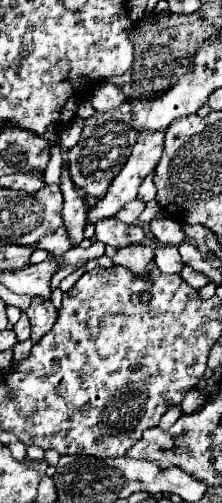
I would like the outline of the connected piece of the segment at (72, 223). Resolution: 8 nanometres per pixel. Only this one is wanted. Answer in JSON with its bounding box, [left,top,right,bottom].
[61,164,87,244]

